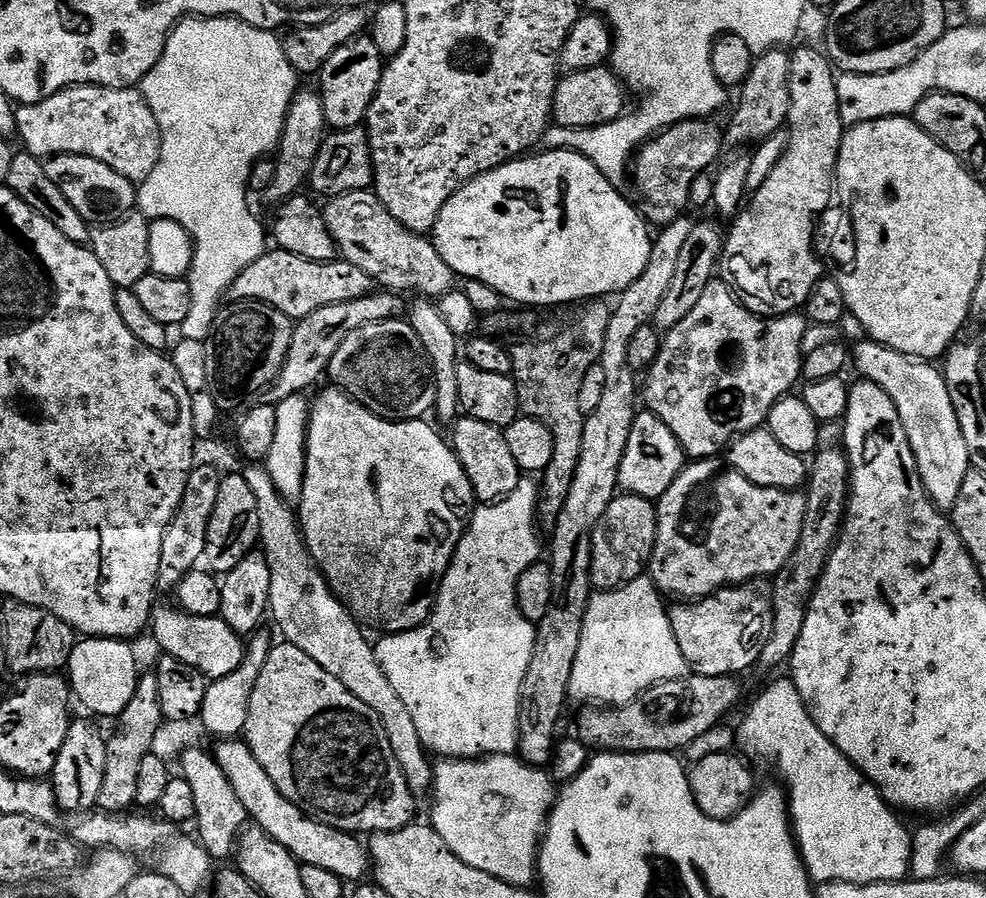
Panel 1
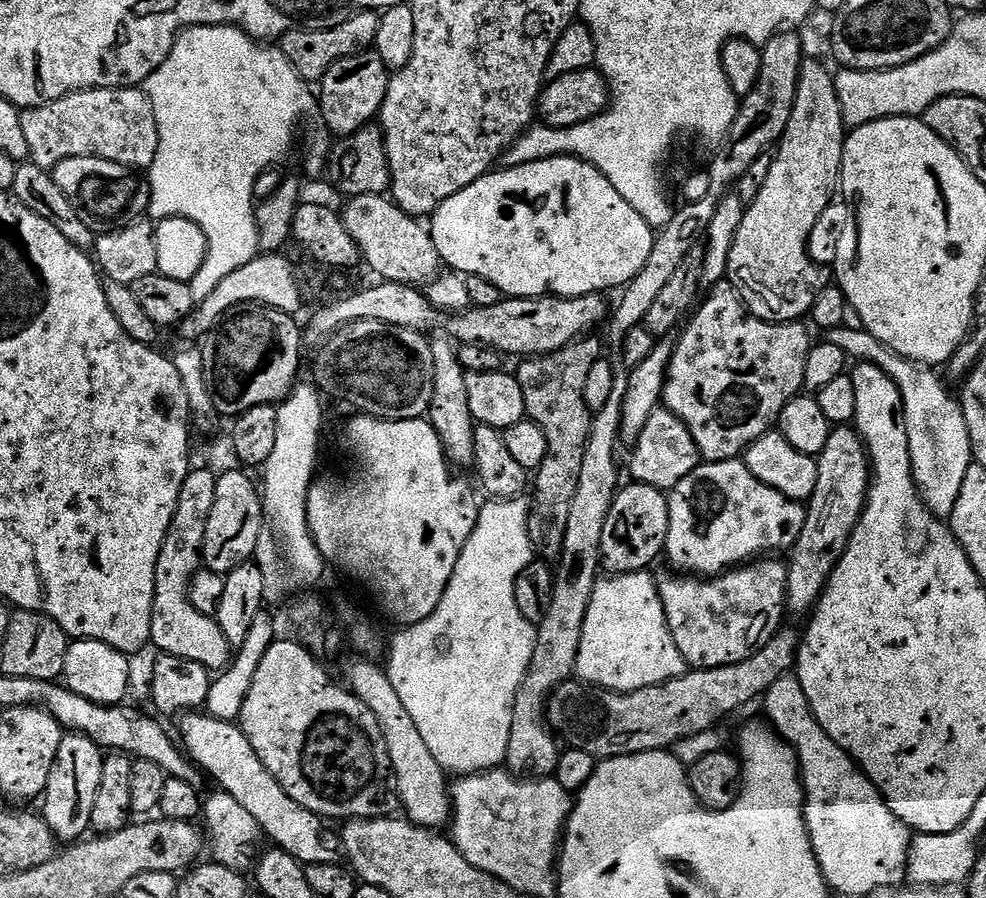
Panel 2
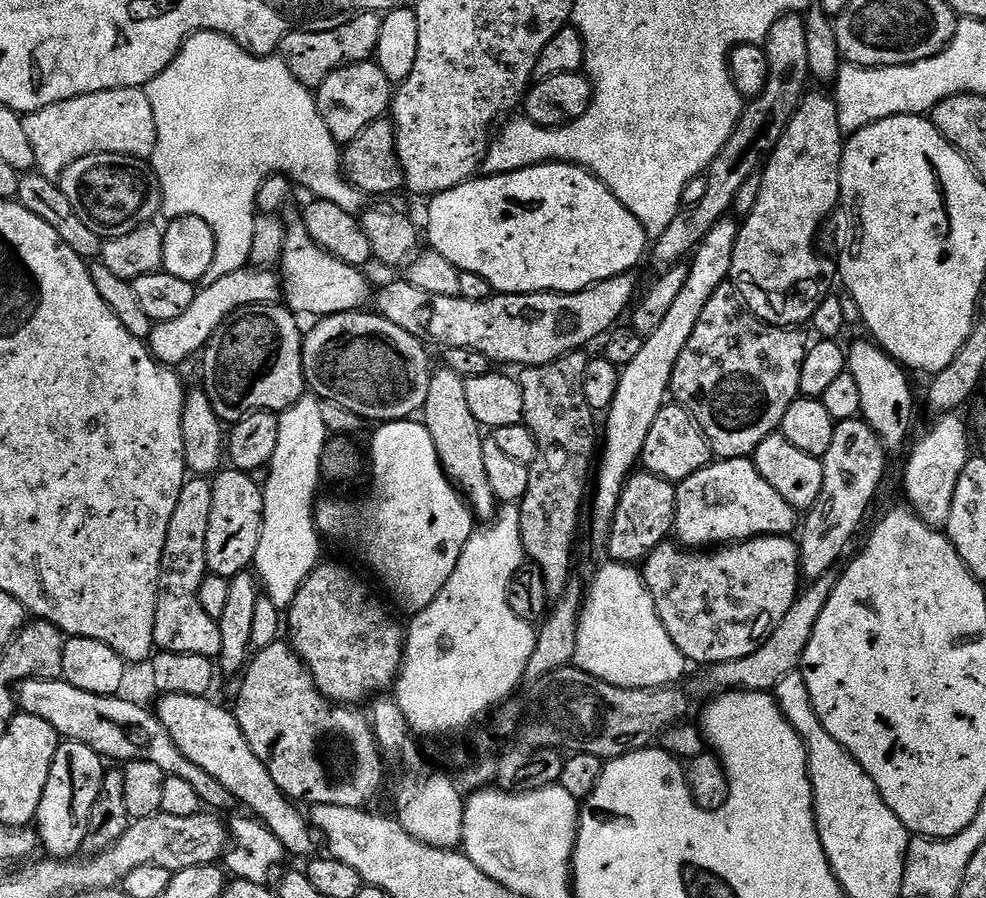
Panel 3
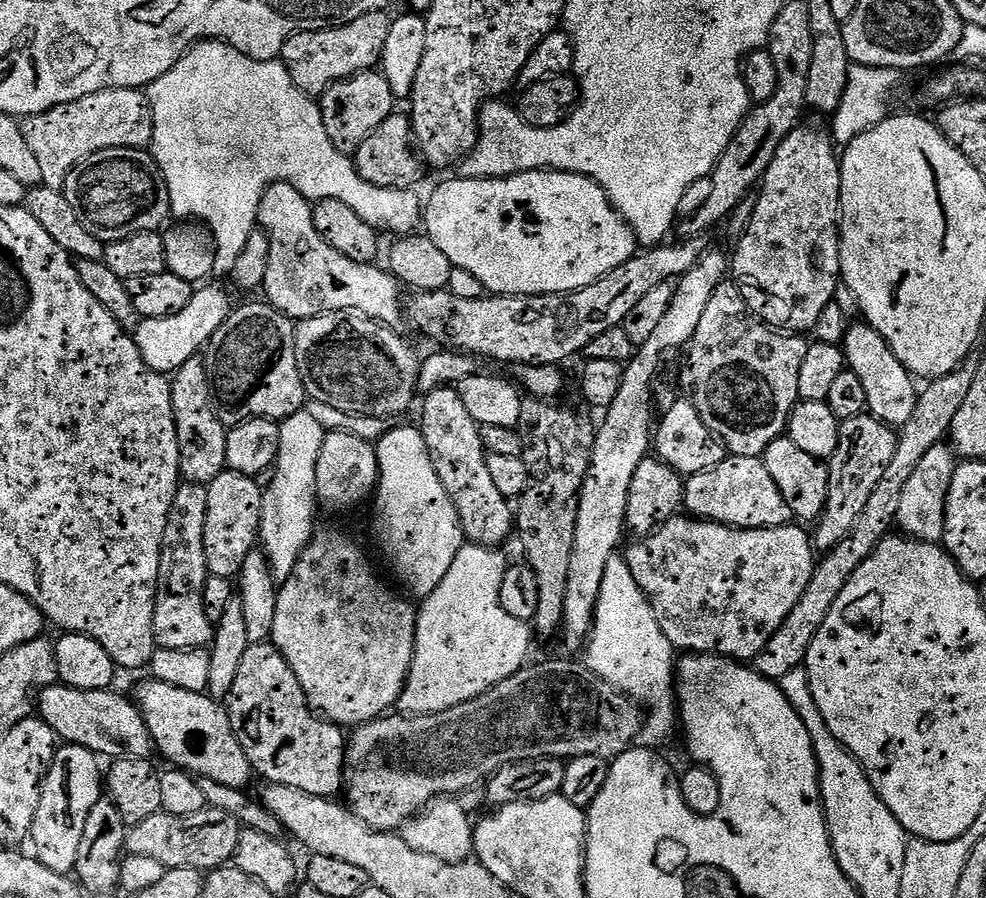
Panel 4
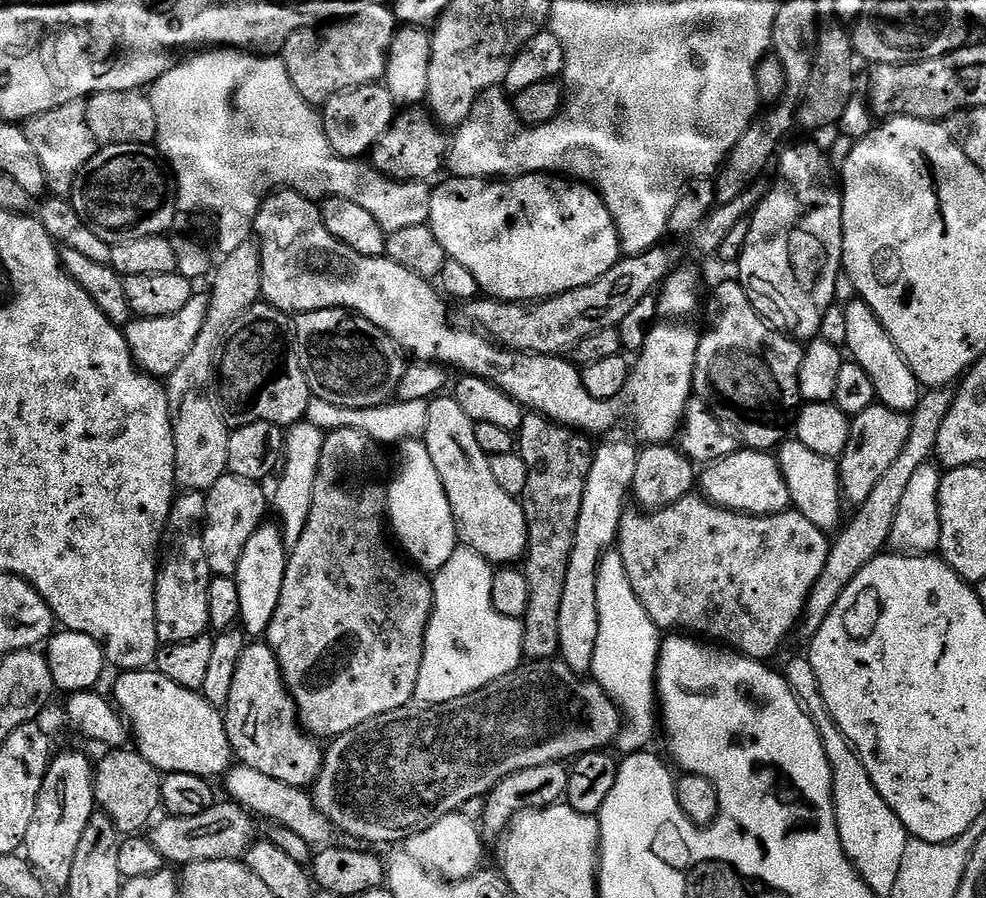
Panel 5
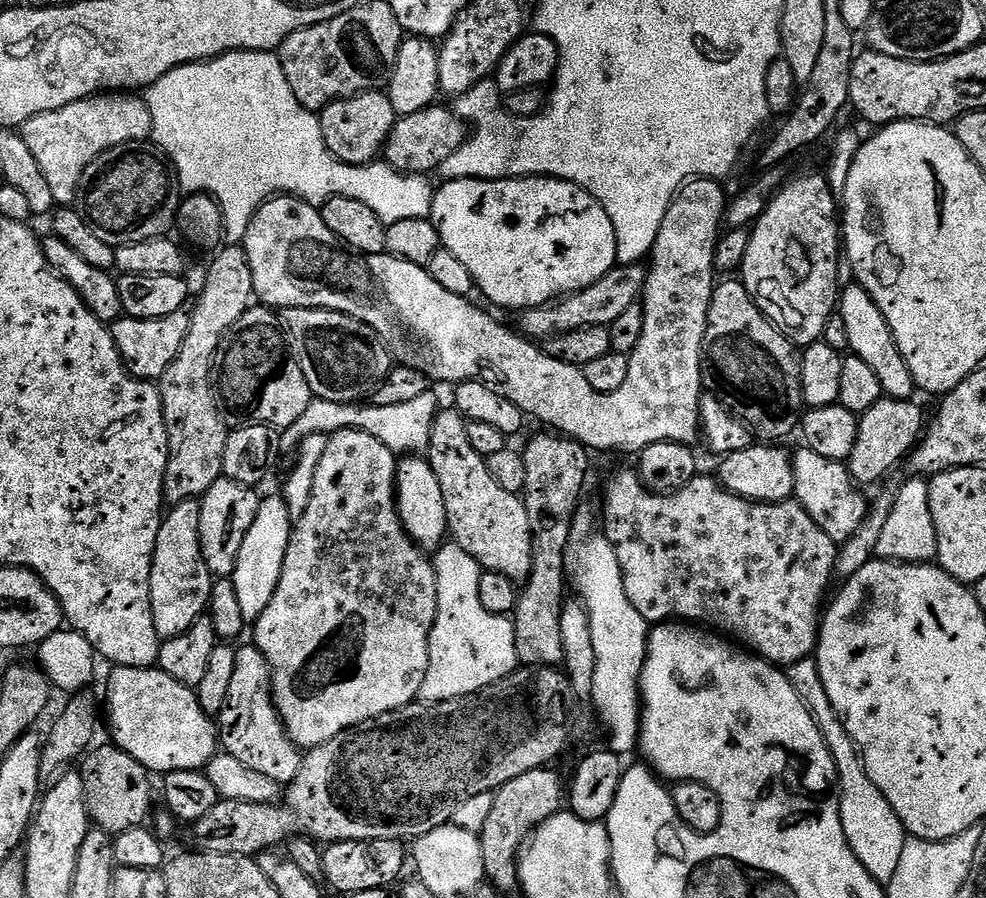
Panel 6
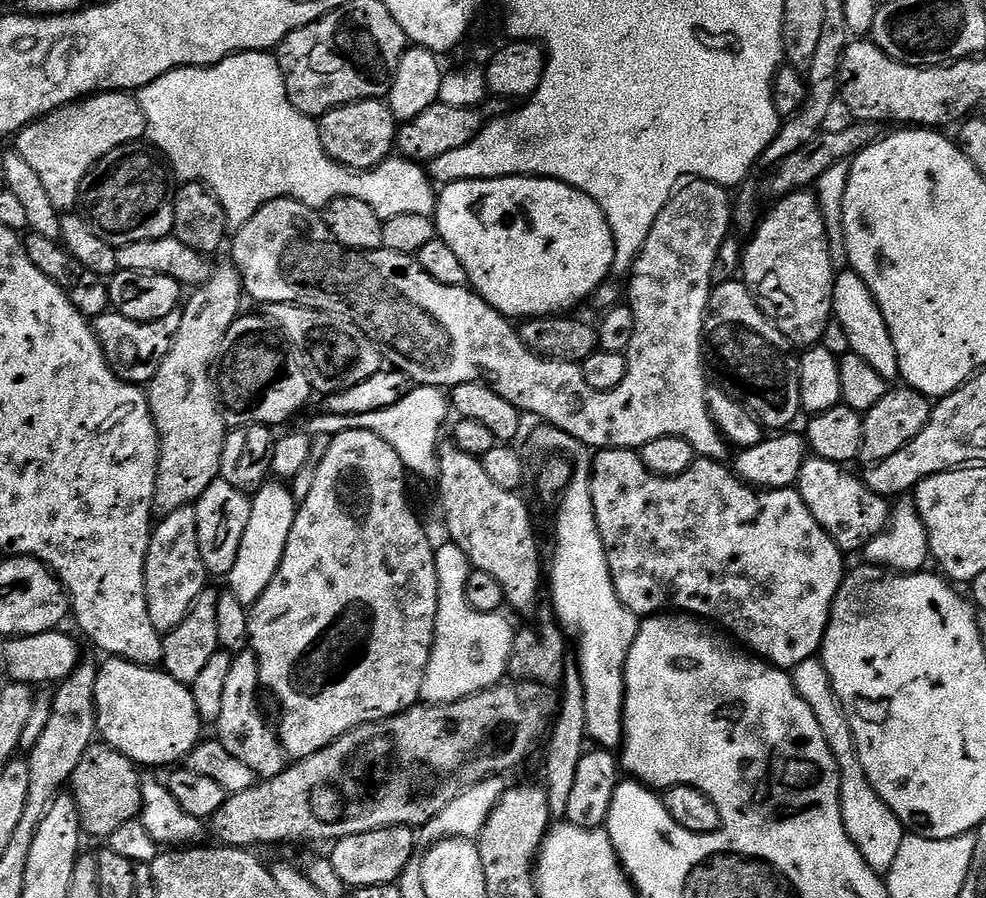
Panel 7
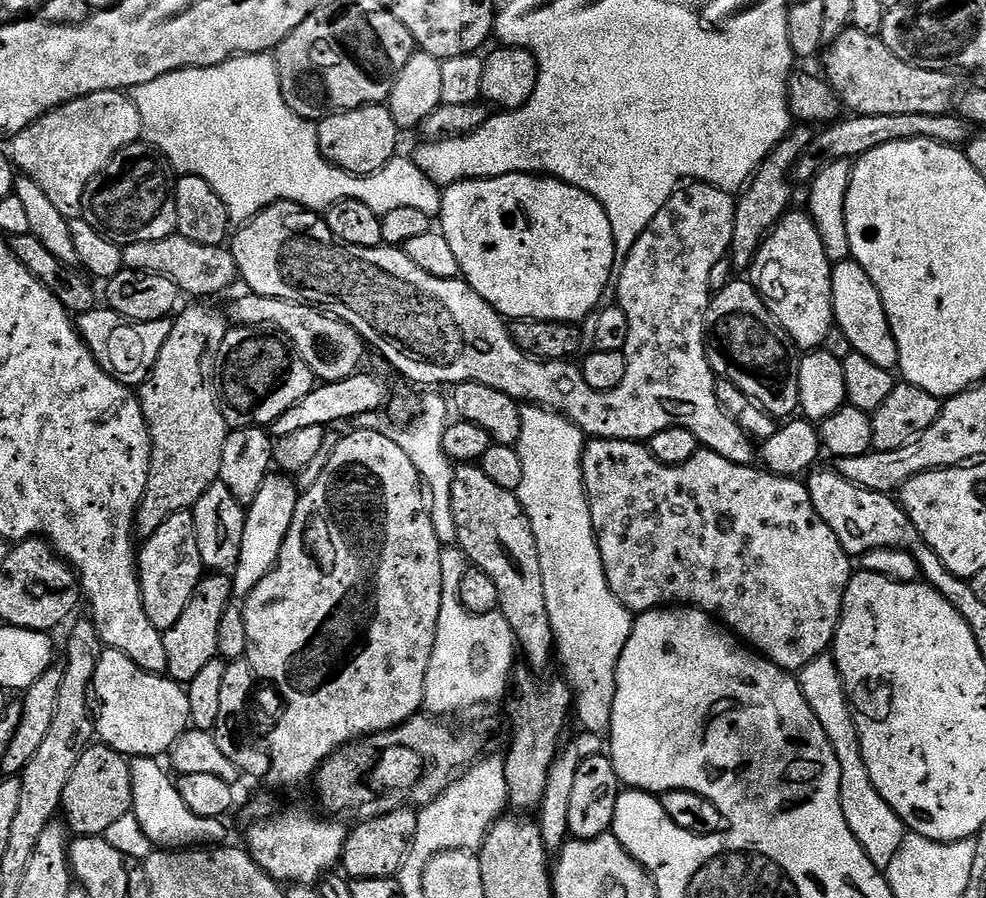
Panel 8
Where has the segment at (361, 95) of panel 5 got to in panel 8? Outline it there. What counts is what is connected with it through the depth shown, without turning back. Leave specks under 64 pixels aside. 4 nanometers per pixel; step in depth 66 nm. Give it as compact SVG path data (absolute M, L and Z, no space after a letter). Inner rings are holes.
M367 104L349 112L327 116L316 124L316 133L324 160L352 176L369 176L382 170L386 162L398 155L396 143L402 137L401 130L396 127L391 116L390 108L384 104Z

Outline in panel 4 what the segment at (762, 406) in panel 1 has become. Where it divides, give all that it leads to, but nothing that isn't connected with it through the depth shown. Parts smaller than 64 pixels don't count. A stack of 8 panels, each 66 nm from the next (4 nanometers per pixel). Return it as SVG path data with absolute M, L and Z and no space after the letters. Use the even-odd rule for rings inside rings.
M725 282L714 290L714 298L706 305L702 322L692 343L686 349L688 365L680 376L692 405L698 410L702 422L712 431L716 439L734 456L763 457L765 450L779 436L785 435L790 414L796 408L798 394L798 373L802 370L802 358L806 358L809 341L800 334L785 334L762 320L757 320L748 310L742 298L740 287L734 282Z

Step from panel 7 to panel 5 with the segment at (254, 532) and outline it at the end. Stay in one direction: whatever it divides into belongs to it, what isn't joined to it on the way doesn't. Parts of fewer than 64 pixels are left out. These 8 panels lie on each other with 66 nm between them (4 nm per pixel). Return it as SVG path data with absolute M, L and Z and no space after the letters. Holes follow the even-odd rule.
M265 522L260 525L246 542L246 550L242 550L242 558L238 562L236 571L236 585L238 586L238 602L240 603L239 627L245 637L260 638L269 631L272 619L280 607L282 598L282 582L288 565L288 552L282 532L275 523Z

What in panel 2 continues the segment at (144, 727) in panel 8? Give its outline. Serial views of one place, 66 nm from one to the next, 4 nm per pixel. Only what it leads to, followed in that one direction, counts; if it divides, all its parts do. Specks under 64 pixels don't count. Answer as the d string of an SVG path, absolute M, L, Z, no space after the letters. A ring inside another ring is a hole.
M188 714L180 722L180 732L184 735L182 744L192 763L220 783L217 785L258 822L263 835L272 839L275 847L299 860L301 865L334 864L341 859L342 844L337 833L335 836L328 832L329 825L322 822L321 817L306 810L306 806L298 806L298 802L278 786L274 774L270 774L270 770L262 766L262 758L254 754L254 746L250 746L239 723L207 714Z

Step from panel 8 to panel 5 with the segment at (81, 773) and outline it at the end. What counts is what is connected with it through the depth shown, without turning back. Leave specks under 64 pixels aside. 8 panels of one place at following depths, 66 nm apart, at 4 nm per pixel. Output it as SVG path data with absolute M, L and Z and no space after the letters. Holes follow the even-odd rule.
M108 750L103 754L105 756L100 761L98 759L95 761L92 778L96 787L96 802L99 811L105 812L110 817L121 834L143 833L145 831L143 828L147 829L153 823L152 815L156 811L159 813L162 808L160 802L162 774L154 766L150 766L150 762L146 762L146 758L142 758L140 753L135 750Z

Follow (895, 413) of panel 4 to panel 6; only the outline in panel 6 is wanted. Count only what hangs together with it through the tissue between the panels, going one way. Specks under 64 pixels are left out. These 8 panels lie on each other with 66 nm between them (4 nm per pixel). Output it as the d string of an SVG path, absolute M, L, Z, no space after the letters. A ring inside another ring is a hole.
M859 286L843 289L838 297L838 315L846 322L846 338L851 355L857 356L870 366L870 370L878 376L878 382L884 396L894 400L907 400L913 395L912 375L894 342L894 334L886 322L886 318L868 291Z

